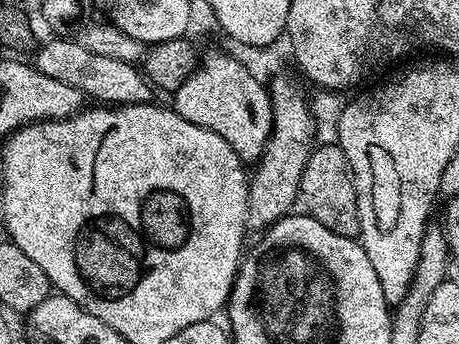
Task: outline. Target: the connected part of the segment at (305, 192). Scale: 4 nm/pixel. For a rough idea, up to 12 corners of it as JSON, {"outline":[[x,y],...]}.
{"outline":[[339,143],[313,147],[299,203],[326,230],[360,234]]}

